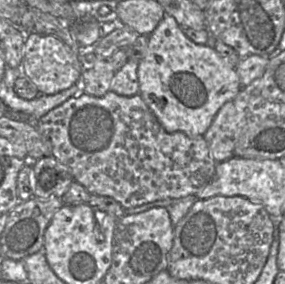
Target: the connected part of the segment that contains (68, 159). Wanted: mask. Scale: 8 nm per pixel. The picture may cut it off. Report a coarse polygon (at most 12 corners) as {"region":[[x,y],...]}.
{"region":[[80,93],[34,122],[90,194],[195,196],[217,162],[141,95]]}

